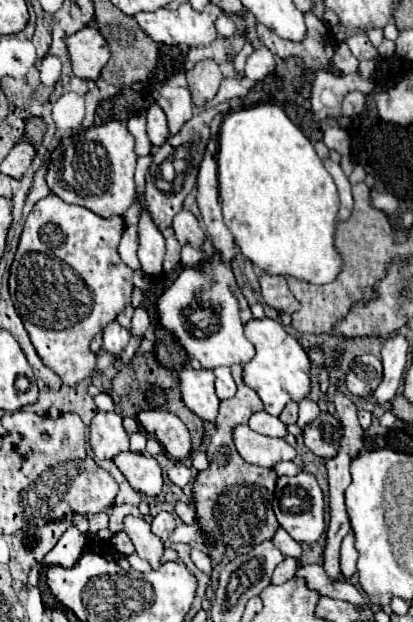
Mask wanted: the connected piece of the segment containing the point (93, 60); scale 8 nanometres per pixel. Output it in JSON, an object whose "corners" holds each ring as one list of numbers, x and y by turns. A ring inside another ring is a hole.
{"corners":[[96,23,70,35,66,39,66,45,70,51,74,75,78,75,86,81,96,81,100,77,102,67,110,59,108,43,102,37,102,33,98,31]]}

